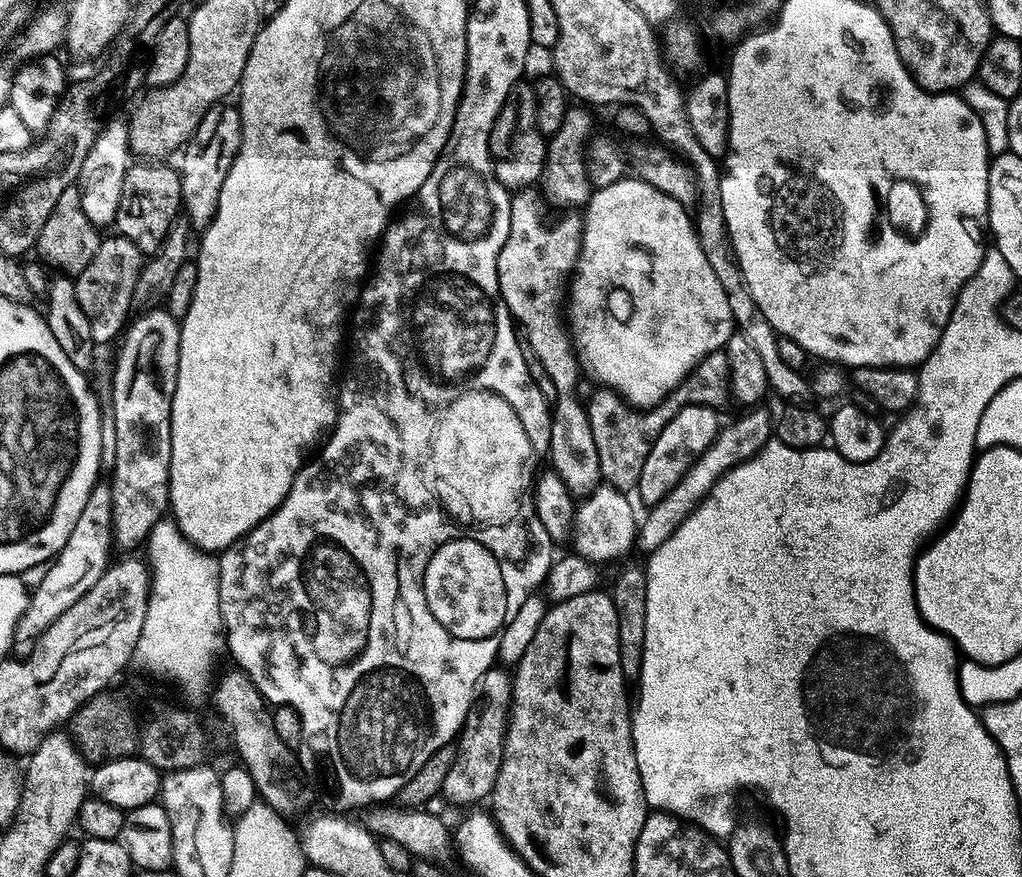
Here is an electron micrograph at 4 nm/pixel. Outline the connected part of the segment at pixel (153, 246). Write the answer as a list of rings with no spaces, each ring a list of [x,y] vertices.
[[[136,162],[129,167],[122,182],[122,198],[118,202],[114,228],[125,236],[142,254],[151,254],[160,249],[170,226],[181,211],[180,174],[168,162]]]

